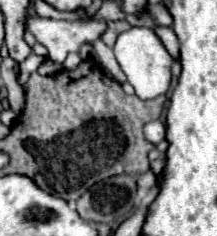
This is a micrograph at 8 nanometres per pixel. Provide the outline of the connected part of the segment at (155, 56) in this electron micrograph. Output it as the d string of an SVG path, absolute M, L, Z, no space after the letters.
M132 26L128 32L122 32L114 44L114 54L116 54L116 60L122 68L122 72L128 78L128 82L134 86L138 98L150 100L160 94L166 94L166 90L170 88L170 80L172 80L172 74L170 74L172 56L168 54L162 40L158 38L158 34L152 28Z

